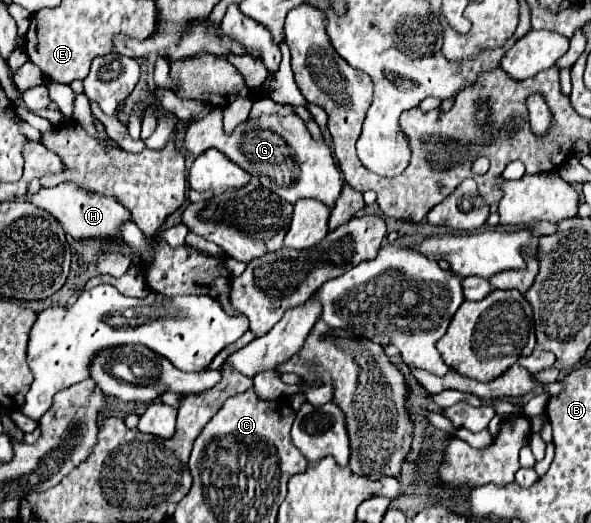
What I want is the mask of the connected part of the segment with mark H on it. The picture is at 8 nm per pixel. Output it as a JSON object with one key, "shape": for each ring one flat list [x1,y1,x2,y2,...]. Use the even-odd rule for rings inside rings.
{"shape":[[60,183,50,189,40,189,38,193,26,193,26,201,34,203,36,207,46,209,50,215,54,215,66,233,70,233,74,239,86,239,86,237,118,237,118,227,122,221,130,221,128,209,114,199,112,195,98,195,88,193,86,189,74,185,74,183]]}

